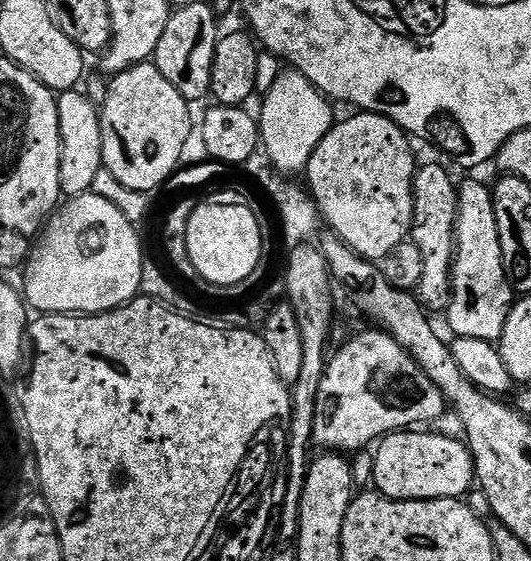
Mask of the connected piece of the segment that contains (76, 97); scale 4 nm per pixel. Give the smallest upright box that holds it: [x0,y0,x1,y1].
[57,90,104,196]

